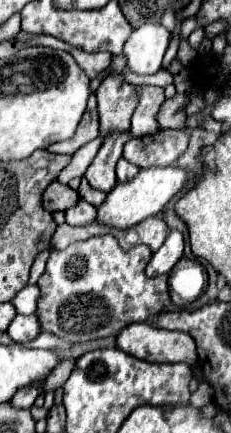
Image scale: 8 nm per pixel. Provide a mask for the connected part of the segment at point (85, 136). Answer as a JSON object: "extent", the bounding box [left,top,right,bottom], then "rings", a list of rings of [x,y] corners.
{"extent":[48,110,99,154],"rings":[[[97,110],[86,111],[86,114],[82,116],[80,120],[80,126],[76,130],[76,134],[66,140],[66,142],[56,142],[48,148],[48,152],[54,152],[54,154],[74,154],[80,146],[84,146],[86,142],[94,140],[96,136],[99,136],[99,115]]]}

